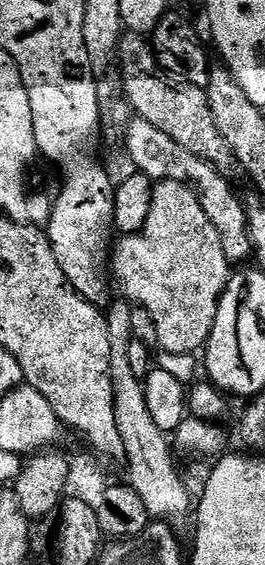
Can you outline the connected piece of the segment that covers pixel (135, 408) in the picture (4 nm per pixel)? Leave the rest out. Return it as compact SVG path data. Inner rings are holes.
M115 300L105 314L108 323L108 339L112 347L110 356L110 374L114 388L114 406L116 407L116 425L120 437L124 439L124 465L130 468L128 484L144 499L151 518L158 523L175 523L191 516L192 501L190 493L174 466L174 453L171 438L160 431L152 401L146 398L146 389L143 378L132 375L132 359L128 355L130 342L135 340L132 331L132 305L129 300ZM110 312L110 313L109 313ZM170 445L171 449L170 450ZM174 452L174 453L173 453Z

